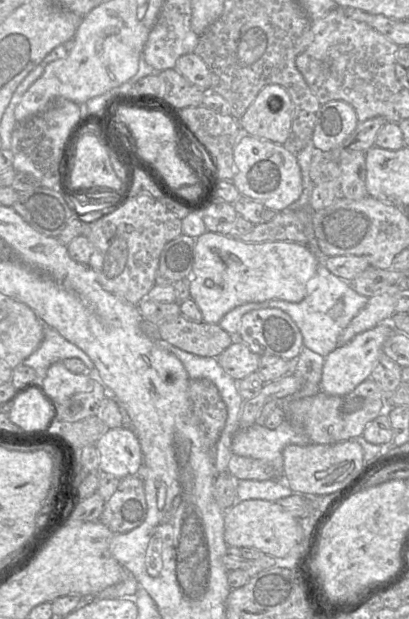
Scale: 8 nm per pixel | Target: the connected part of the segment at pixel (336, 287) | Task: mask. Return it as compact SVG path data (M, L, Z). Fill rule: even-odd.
M318 255L316 257L318 259L317 271L306 283L306 296L302 301L293 303L285 300L272 299L240 305L226 313L218 325L230 335L236 335L238 337L239 325L244 314L251 310L278 308L287 313L296 323L303 337L303 345L319 355L326 357L337 347L339 336L350 321L366 305L368 298L358 294L352 289L350 282L340 279L325 267L327 256ZM337 301L343 302L344 311L340 317L333 318L330 315L330 311Z

